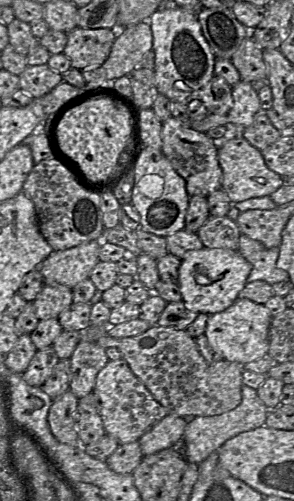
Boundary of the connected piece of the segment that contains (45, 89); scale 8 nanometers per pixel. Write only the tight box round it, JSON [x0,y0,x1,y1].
[18,64,62,98]

